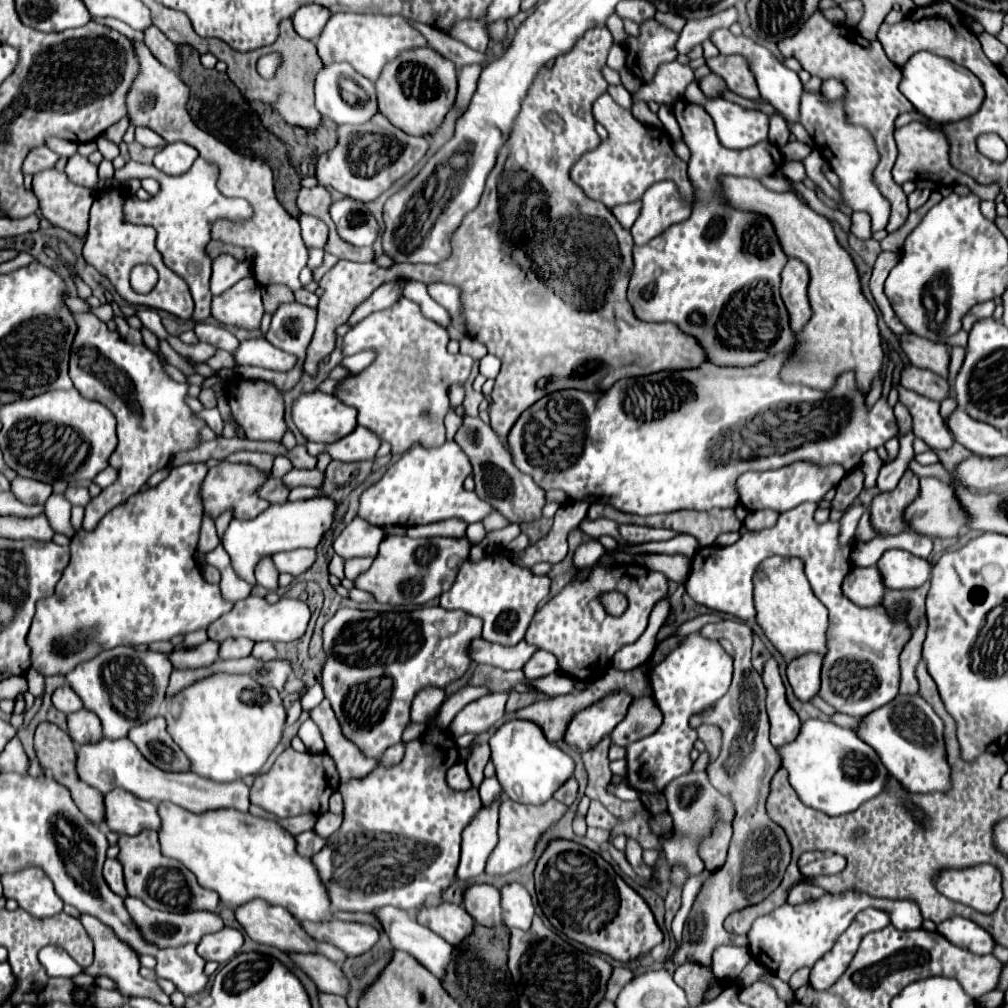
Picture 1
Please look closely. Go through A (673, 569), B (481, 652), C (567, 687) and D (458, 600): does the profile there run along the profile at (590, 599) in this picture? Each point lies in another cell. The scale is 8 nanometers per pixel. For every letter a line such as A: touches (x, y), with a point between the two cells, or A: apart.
A: touches (651, 569)
B: touches (531, 643)
C: touches (567, 674)
D: touches (532, 617)

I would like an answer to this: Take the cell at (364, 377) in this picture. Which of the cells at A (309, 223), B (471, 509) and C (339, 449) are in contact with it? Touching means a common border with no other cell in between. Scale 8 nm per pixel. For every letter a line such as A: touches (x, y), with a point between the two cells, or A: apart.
A: apart
B: touches (422, 445)
C: touches (371, 431)

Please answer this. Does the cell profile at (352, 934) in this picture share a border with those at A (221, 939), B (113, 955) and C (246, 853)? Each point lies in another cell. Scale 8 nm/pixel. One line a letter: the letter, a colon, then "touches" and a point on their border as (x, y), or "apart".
A: apart
B: apart
C: touches (318, 922)

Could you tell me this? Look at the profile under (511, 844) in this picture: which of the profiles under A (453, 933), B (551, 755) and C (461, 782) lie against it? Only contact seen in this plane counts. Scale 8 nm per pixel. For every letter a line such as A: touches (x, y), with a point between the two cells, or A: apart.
A: apart
B: touches (528, 803)
C: apart

